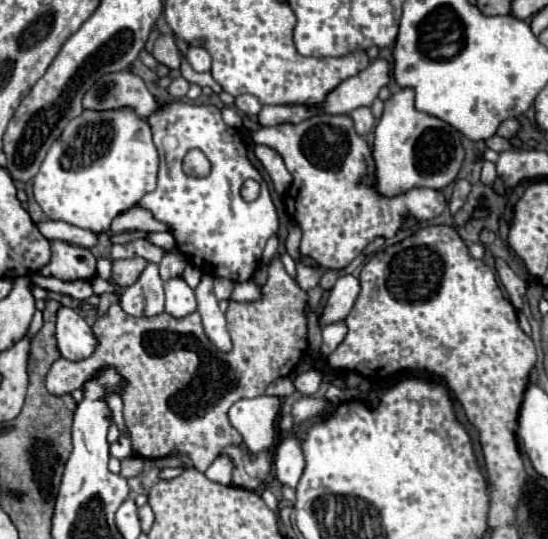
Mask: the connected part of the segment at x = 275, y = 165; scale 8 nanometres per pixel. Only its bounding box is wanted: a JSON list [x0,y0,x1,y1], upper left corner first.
[255,145,291,193]

